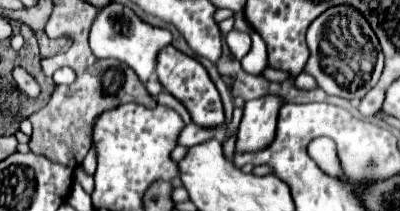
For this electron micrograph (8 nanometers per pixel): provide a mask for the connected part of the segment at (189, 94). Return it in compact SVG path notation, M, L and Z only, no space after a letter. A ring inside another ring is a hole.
M166 45L156 59L156 75L162 83L162 87L170 95L174 95L178 101L182 101L182 105L186 105L186 109L190 111L192 121L196 125L216 127L216 125L224 123L224 109L222 109L218 89L216 89L216 85L212 85L212 79L208 77L206 69L196 59L184 55L182 51L174 49L172 45Z

